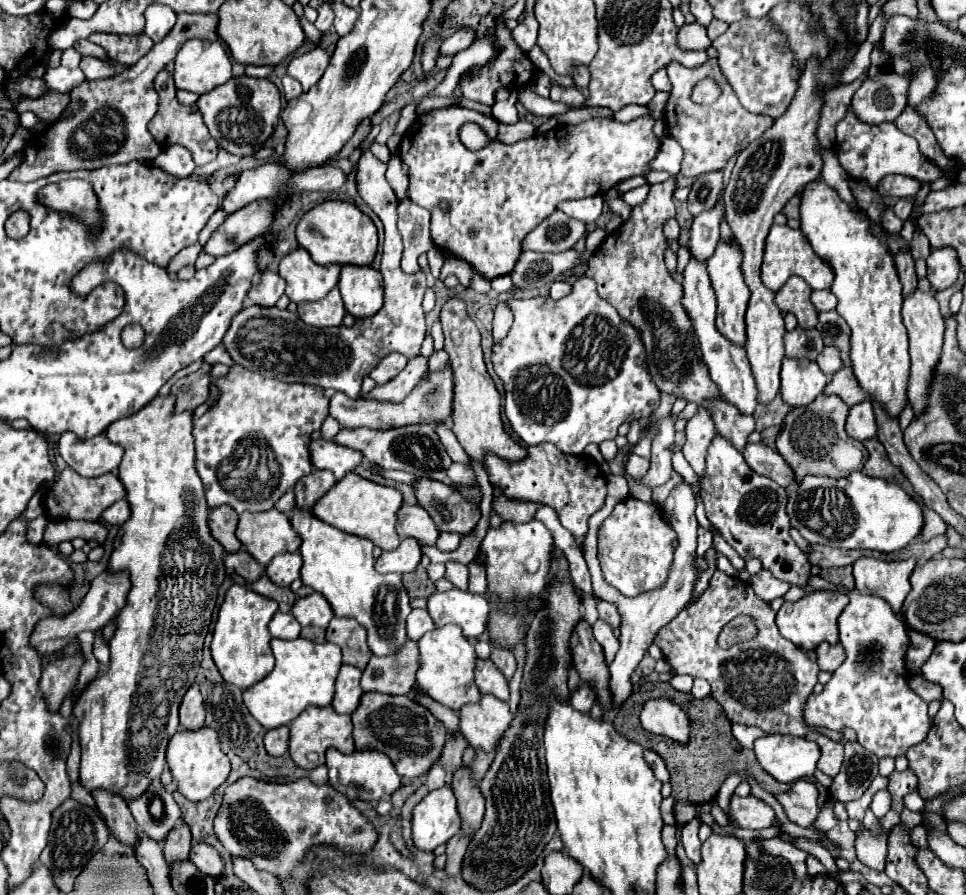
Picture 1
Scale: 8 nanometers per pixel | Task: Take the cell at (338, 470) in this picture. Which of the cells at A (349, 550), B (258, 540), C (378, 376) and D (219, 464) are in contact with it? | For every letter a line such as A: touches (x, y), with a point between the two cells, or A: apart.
A: apart
B: apart
C: apart
D: touches (309, 455)

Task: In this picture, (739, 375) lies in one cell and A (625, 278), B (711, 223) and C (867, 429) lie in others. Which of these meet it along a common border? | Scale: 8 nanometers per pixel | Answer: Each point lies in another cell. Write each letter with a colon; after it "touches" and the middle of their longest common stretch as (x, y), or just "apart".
A: touches (703, 360)
B: touches (698, 260)
C: apart

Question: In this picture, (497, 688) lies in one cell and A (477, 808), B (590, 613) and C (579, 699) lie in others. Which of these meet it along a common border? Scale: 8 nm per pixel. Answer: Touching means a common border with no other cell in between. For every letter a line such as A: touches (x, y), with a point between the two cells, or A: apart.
A: apart
B: apart
C: apart

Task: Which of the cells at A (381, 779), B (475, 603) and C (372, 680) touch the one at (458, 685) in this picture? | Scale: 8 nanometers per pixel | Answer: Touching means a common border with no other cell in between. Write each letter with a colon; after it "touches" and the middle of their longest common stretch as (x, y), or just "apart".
A: apart
B: touches (458, 626)
C: touches (418, 662)

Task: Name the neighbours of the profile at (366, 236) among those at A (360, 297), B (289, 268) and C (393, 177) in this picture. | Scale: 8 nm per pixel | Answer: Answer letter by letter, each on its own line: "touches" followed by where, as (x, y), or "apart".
A: touches (355, 264)
B: touches (315, 261)
C: apart

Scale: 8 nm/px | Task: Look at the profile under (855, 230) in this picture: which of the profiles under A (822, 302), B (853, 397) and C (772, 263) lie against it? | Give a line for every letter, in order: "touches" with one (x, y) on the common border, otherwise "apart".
A: touches (835, 297)
B: touches (858, 383)
C: touches (819, 255)

